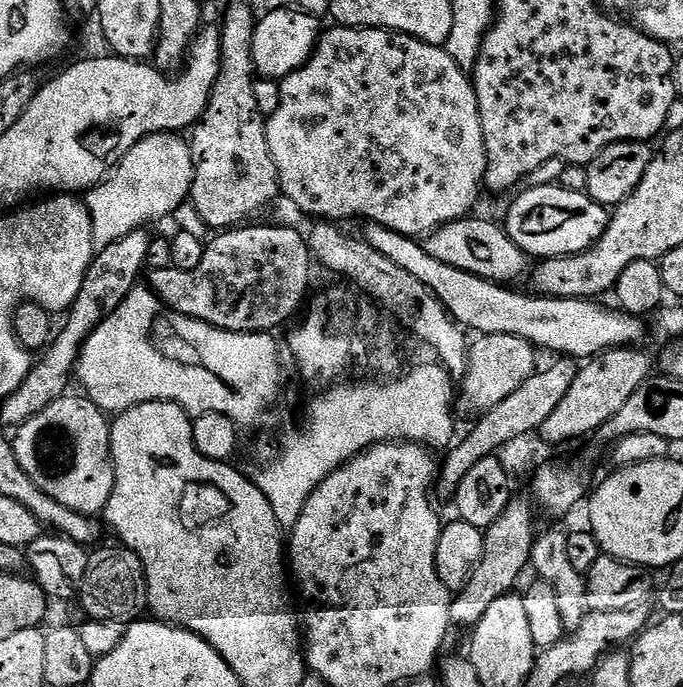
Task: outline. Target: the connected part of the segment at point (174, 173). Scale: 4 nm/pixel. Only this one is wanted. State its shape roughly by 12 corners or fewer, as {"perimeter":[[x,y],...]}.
{"perimeter":[[183,135],[142,138],[87,193],[100,246],[191,197]]}

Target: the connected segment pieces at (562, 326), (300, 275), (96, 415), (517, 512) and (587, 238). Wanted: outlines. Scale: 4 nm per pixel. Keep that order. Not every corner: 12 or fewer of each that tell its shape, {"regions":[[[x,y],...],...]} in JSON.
{"regions":[[[365,223],[469,333],[580,362],[639,345],[645,321],[592,300],[527,296]],[[237,226],[202,266],[154,269],[175,312],[275,333],[314,261],[303,231]],[[65,394],[15,429],[18,466],[87,516],[116,485],[109,417]],[[512,499],[483,529],[482,558],[452,598],[471,630],[529,567],[531,506]],[[528,186],[502,224],[529,258],[585,252],[609,209],[587,192]]]}

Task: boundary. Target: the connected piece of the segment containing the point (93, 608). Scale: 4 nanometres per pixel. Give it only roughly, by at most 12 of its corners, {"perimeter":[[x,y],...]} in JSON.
{"perimeter":[[97,547],[78,597],[89,620],[139,621],[148,607],[142,558]]}

